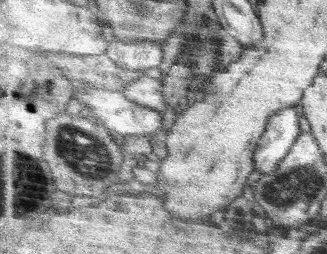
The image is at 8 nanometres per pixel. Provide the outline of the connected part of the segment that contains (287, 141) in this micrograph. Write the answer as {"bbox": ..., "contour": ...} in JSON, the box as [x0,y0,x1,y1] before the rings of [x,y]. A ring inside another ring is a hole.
{"bbox":[254,108,302,175],"contour":[[[285,108],[270,120],[269,127],[262,137],[261,146],[254,155],[256,169],[263,175],[272,174],[280,168],[282,161],[290,154],[298,137],[302,135],[298,108]]]}

